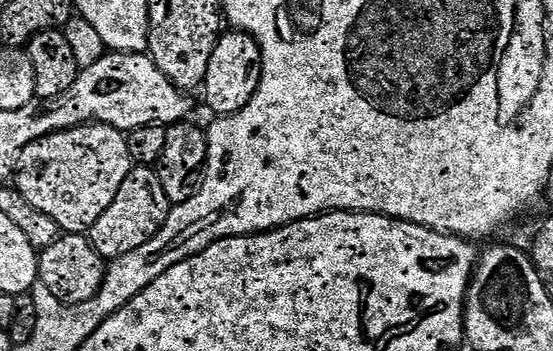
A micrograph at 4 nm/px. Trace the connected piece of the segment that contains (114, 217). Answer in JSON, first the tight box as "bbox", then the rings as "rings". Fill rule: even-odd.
{"bbox":[86,165,169,260],"rings":[[[137,165],[129,169],[122,180],[110,208],[106,208],[106,212],[102,212],[102,216],[98,216],[98,220],[94,220],[94,224],[86,232],[88,243],[105,260],[126,256],[126,252],[142,248],[142,244],[156,235],[169,209],[168,197],[160,181],[156,179],[155,169]]]}

